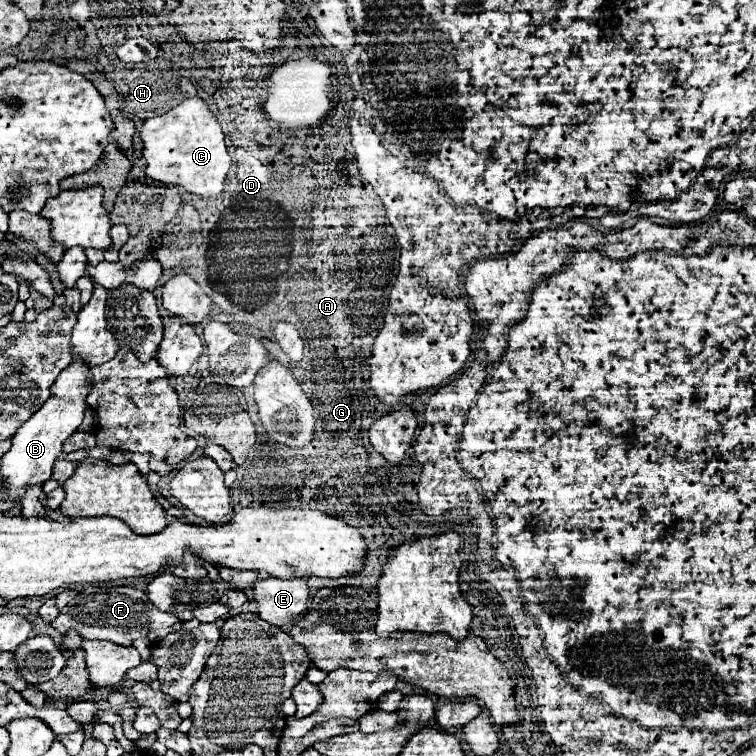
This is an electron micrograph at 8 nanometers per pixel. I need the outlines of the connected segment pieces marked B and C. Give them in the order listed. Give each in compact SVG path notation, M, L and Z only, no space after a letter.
M74 359L54 381L50 399L16 431L10 451L2 459L2 475L6 481L8 501L20 501L26 485L42 485L50 479L52 463L62 453L64 441L78 431L84 411L88 409L86 397L92 387L92 375L82 359Z
M200 97L186 99L172 111L144 121L140 139L144 143L144 159L148 163L146 175L150 179L166 185L180 185L188 193L200 197L212 197L222 191L224 177L230 167L230 161L226 159L224 133L218 119L204 101L200 101Z

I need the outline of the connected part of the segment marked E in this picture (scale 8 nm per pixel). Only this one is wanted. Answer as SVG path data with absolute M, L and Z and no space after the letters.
M266 577L254 585L254 601L260 605L260 619L280 629L292 627L306 611L306 579Z

